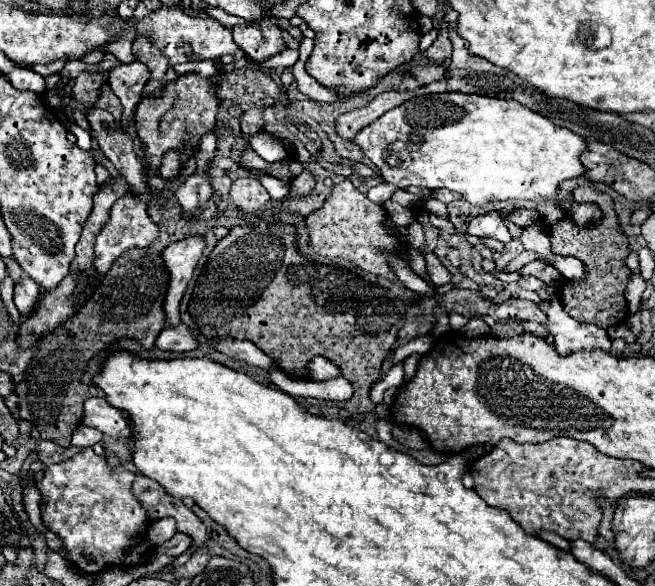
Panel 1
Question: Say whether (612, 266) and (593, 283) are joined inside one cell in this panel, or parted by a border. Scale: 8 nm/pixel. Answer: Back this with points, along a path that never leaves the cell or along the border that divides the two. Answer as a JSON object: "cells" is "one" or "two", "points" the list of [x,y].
{"cells":"one","points":[[600,273]]}

